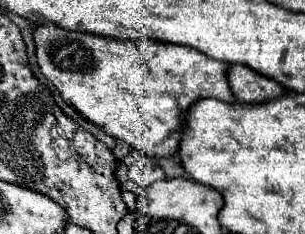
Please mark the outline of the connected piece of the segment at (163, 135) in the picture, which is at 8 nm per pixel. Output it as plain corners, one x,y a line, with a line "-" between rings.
50,21
34,29
34,43
36,65
60,91
60,97
106,135
148,153
148,157
168,157
178,151
182,121
188,107
198,99
214,97
234,103
236,97
242,103
260,103
286,93
282,85
246,65
226,65
184,45
152,39
122,41
68,31

